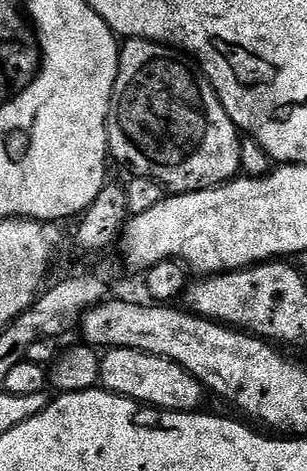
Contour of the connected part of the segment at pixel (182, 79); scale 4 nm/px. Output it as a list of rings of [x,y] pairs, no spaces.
[[[128,39],[120,45],[118,79],[108,108],[108,151],[125,170],[133,169],[133,174],[157,181],[173,194],[213,189],[241,172],[241,142],[241,134],[226,115],[208,78],[187,56],[156,41]]]

